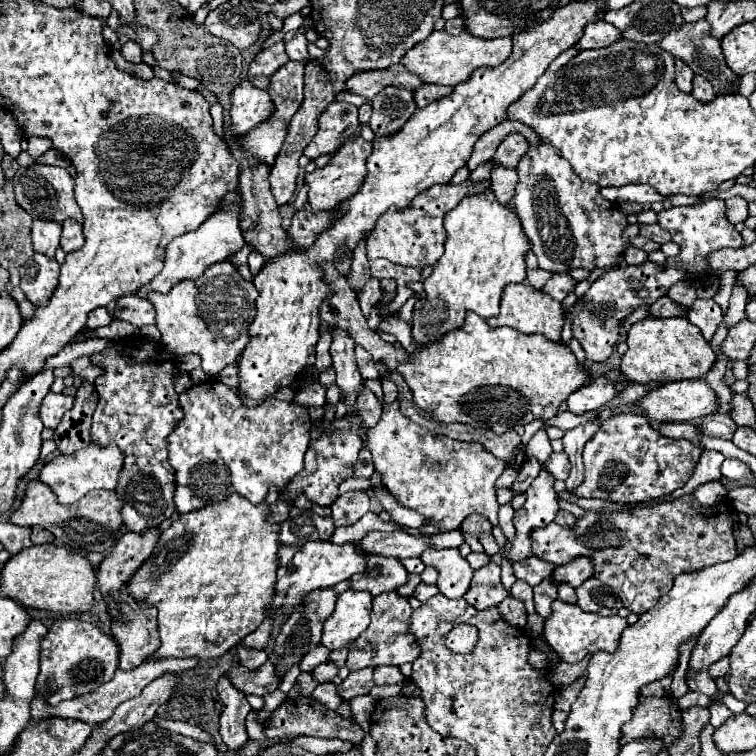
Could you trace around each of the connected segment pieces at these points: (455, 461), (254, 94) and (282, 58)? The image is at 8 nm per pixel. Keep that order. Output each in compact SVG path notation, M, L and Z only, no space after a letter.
M397 402L383 406L383 414L375 428L367 432L367 440L383 484L401 506L417 510L431 520L431 526L441 532L453 530L473 512L487 516L487 520L497 526L499 504L495 498L495 480L503 474L507 464L487 452L483 444L431 434L427 428L403 416Z
M243 80L231 94L229 108L229 128L235 134L243 134L255 124L261 124L271 114L271 102L265 90L251 86L249 80Z
M279 40L273 46L261 50L255 60L249 66L249 76L271 76L275 70L279 70L283 64L289 62L289 56L285 52L285 42Z

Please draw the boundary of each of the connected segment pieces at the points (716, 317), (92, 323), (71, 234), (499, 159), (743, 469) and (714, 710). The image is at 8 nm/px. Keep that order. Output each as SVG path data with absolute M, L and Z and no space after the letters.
M695 300L695 304L689 308L687 318L701 328L701 334L707 342L711 342L717 326L723 320L723 310L715 300Z
M95 308L93 312L91 312L91 316L89 316L89 320L87 320L87 326L89 328L99 328L99 326L107 326L107 324L111 324L111 316L109 316L109 312L107 312L107 308Z
M65 220L63 222L63 232L61 232L61 246L65 252L73 252L77 248L81 248L85 242L83 236L83 226L77 220Z
M519 132L507 134L493 156L493 164L503 164L507 168L515 168L519 158L527 152L527 148L529 148L529 144L527 144L525 136L521 136Z
M727 458L723 464L721 464L721 474L729 480L745 480L747 476L751 476L751 468L739 460L733 460L733 458Z
M715 700L715 704L713 704L709 710L711 710L711 720L709 720L709 722L711 722L713 726L717 726L717 720L725 720L725 718L731 714L731 710L729 710L725 704L717 702L717 700Z

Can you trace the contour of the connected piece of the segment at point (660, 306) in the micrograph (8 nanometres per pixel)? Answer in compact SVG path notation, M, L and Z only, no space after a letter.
M669 296L659 298L653 306L651 306L651 314L657 318L671 318L671 316L685 316L687 308L681 306L679 302L671 300Z

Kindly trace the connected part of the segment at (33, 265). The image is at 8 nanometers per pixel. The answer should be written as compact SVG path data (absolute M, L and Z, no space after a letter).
M35 252L21 266L21 290L35 306L47 304L51 292L57 288L57 278L59 262L55 258L49 258L47 254Z

